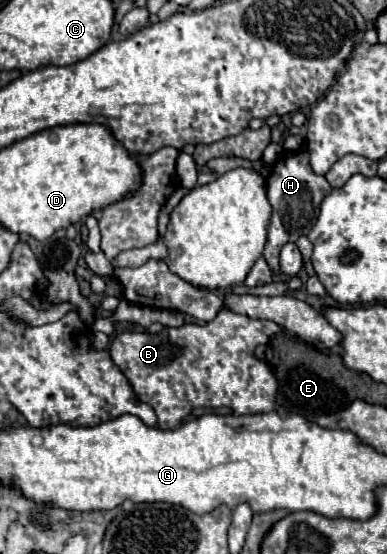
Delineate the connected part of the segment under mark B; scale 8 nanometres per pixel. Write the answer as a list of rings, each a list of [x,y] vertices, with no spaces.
[[[220,310],[220,314],[212,322],[206,322],[202,326],[188,322],[178,328],[164,328],[160,334],[122,332],[112,340],[110,356],[130,380],[138,400],[154,408],[158,416],[158,428],[172,430],[182,424],[182,420],[192,412],[192,408],[198,406],[228,406],[234,414],[258,414],[274,410],[278,382],[268,364],[256,358],[256,348],[262,344],[270,344],[276,332],[280,332],[280,326],[274,322],[252,320],[232,310]]]

